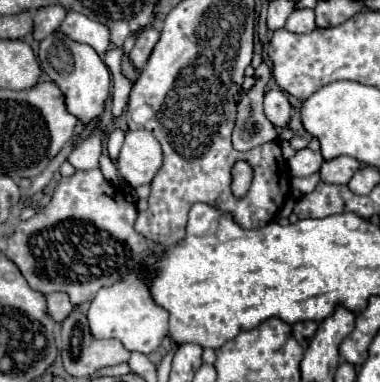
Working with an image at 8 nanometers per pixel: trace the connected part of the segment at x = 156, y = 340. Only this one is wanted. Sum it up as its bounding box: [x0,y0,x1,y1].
[87,266,169,354]

